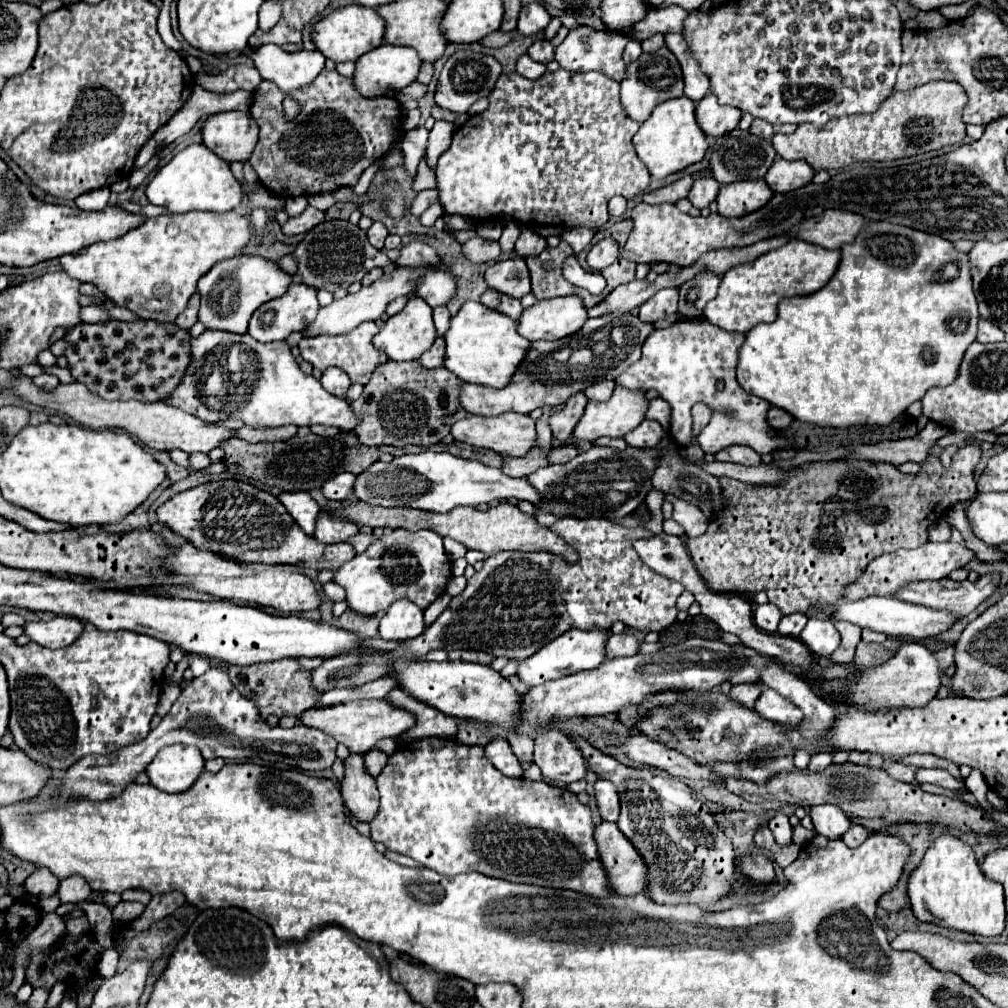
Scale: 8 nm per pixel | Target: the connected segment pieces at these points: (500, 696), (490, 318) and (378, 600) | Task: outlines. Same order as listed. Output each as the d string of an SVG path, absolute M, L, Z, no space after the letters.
M401 658L395 662L393 676L407 694L453 718L469 718L479 722L495 722L495 726L511 726L511 722L515 722L515 714L519 714L519 692L491 666L471 662L409 662Z
M465 302L457 316L451 318L451 328L445 334L447 354L445 368L459 376L463 382L503 388L511 382L521 360L527 356L531 342L519 336L517 320L489 310L481 302Z
M397 528L383 534L363 554L357 554L353 560L343 564L333 580L347 590L347 604L351 610L377 614L379 610L387 610L399 598L409 598L425 610L445 592L449 578L451 560L443 550L443 538L439 534L433 530L407 532Z

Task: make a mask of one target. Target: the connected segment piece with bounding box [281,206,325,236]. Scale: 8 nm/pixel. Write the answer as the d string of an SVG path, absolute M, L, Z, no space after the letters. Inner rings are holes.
M307 206L303 214L295 216L295 218L289 218L281 230L285 236L295 236L295 234L303 234L303 232L309 232L311 228L315 228L317 224L321 224L325 220L325 214L313 206Z

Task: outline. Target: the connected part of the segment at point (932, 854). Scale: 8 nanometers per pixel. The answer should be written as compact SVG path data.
M945 834L931 844L921 866L911 874L907 892L911 910L921 922L925 922L925 914L933 914L947 928L979 936L999 936L1005 928L1003 886L983 876L973 848L959 838Z

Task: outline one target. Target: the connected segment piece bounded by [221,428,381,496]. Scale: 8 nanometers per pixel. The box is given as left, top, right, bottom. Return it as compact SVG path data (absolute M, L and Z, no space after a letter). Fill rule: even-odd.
M299 428L297 434L285 442L261 442L247 444L241 438L233 438L221 446L225 450L225 462L231 474L243 474L259 488L279 494L279 492L297 492L297 490L315 490L323 482L341 472L361 474L367 466L379 460L379 448L369 448L355 438L353 432L339 432L335 438L321 438L309 428Z

